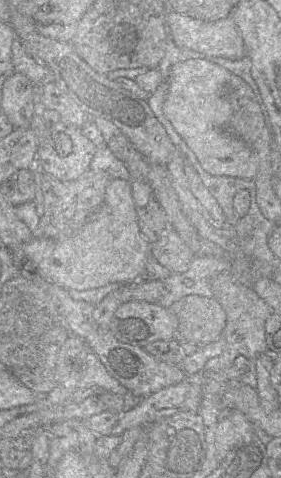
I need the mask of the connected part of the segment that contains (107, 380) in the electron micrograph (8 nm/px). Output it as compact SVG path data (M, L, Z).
M87 350L85 362L86 370L78 383L78 389L99 387L112 394L124 396L125 403L123 412L127 412L132 409L137 404L139 399L143 398L136 397L117 379L112 377L94 352Z

